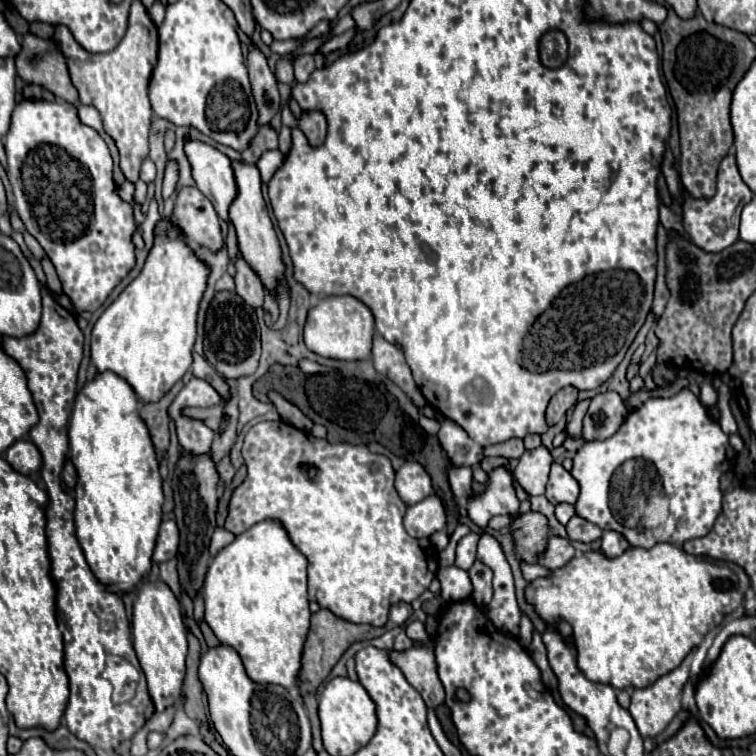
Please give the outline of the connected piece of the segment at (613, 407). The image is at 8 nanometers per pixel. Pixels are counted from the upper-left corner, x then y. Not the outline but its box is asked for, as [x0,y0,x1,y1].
[583,391,629,441]

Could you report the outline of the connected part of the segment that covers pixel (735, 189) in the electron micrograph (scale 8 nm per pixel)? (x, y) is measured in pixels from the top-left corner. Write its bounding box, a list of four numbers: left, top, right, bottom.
[683,155,753,253]

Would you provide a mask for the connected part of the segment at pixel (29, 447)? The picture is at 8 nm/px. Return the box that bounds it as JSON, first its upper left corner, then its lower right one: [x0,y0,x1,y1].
[5,439,41,475]

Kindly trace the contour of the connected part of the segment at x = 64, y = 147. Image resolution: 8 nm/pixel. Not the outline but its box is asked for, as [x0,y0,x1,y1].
[5,99,137,311]

